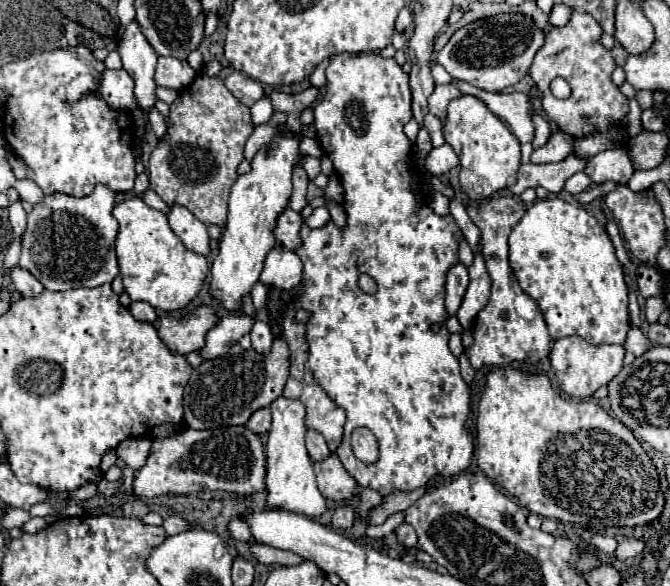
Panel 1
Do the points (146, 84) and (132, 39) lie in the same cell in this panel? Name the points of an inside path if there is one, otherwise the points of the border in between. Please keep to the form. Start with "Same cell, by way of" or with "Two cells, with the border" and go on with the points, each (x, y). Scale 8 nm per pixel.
Same cell, by way of (143, 76), (132, 53)

